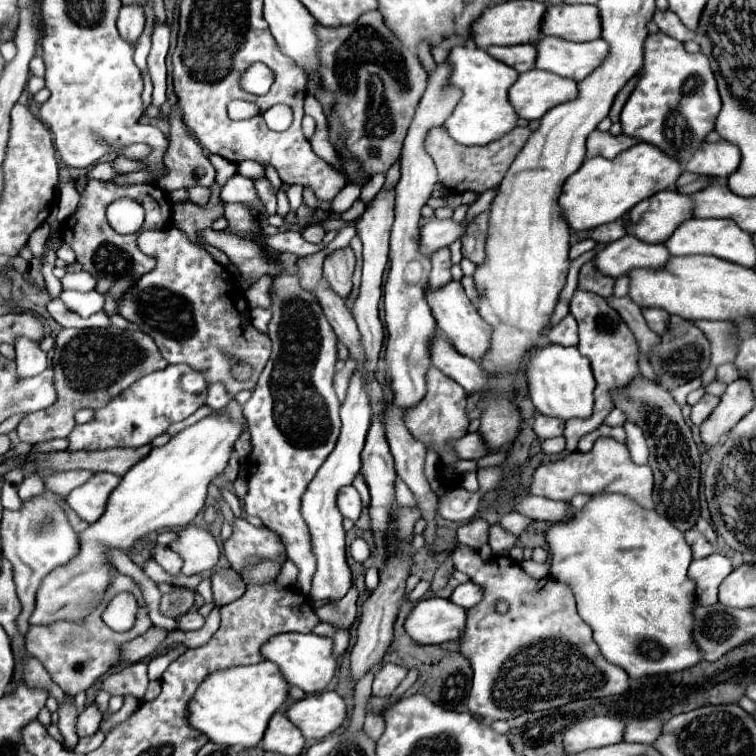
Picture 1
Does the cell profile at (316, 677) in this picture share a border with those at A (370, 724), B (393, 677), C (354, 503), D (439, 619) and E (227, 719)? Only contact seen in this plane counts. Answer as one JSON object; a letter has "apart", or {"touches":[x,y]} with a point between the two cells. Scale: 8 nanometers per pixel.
{"A":"apart","B":"apart","C":"apart","D":"apart","E":{"touches":[279,670]}}

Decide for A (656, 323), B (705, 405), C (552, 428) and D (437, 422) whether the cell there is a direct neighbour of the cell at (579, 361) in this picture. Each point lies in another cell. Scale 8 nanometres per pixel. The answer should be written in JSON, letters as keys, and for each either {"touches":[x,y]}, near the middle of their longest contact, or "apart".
{"A":"apart","B":"apart","C":{"touches":[551,416]},"D":"apart"}

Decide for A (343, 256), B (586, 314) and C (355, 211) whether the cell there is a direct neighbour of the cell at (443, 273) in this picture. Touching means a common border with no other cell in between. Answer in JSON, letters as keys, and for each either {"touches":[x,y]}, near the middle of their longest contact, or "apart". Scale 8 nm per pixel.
{"A":"apart","B":"apart","C":"apart"}

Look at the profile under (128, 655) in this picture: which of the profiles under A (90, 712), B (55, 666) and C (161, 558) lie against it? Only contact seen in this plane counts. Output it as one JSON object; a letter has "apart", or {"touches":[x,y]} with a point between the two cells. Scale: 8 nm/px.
{"A":"apart","B":{"touches":[130,640]},"C":"apart"}

